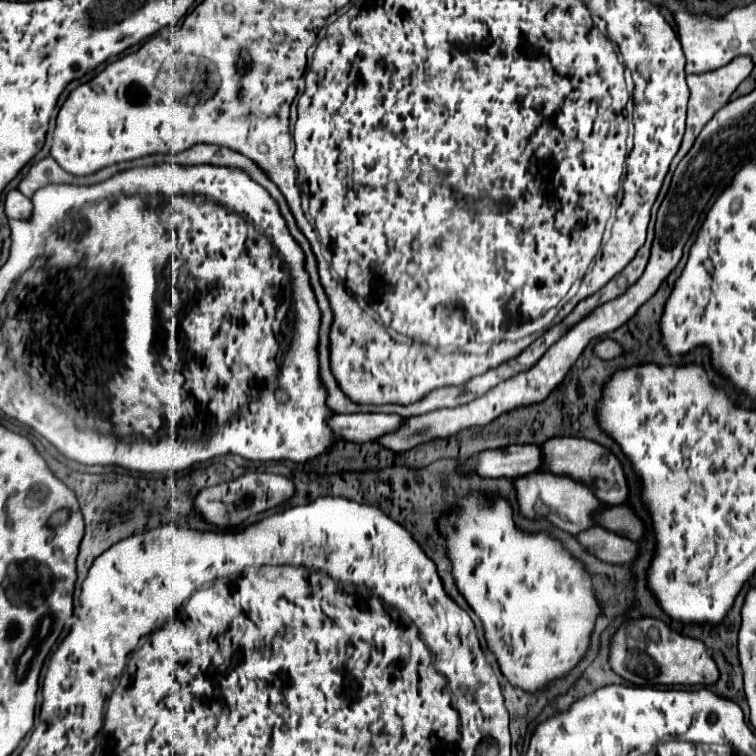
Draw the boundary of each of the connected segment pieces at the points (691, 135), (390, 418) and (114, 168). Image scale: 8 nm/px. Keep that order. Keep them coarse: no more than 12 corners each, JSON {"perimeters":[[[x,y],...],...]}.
{"perimeters":[[[748,56],[686,76],[688,120],[678,158],[728,104],[754,64]],[[334,414],[338,438],[364,444],[396,432],[396,414]],[[46,156],[30,166],[18,190],[32,196],[50,182],[96,184],[120,170],[134,168],[130,162],[106,166],[88,176],[68,174]]]}

